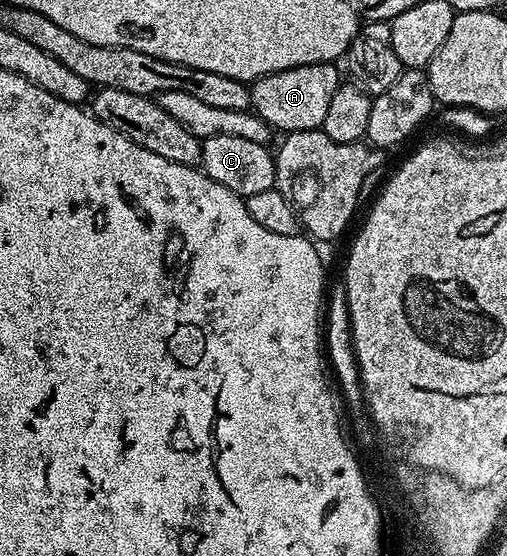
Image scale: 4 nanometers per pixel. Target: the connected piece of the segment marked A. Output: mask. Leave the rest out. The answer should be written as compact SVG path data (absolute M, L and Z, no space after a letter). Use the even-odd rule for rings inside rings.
M314 63L285 69L281 73L269 73L250 84L251 107L255 114L262 117L276 132L318 131L325 121L325 113L329 113L329 101L333 101L333 93L337 93L337 89L341 86L337 68L335 63Z

